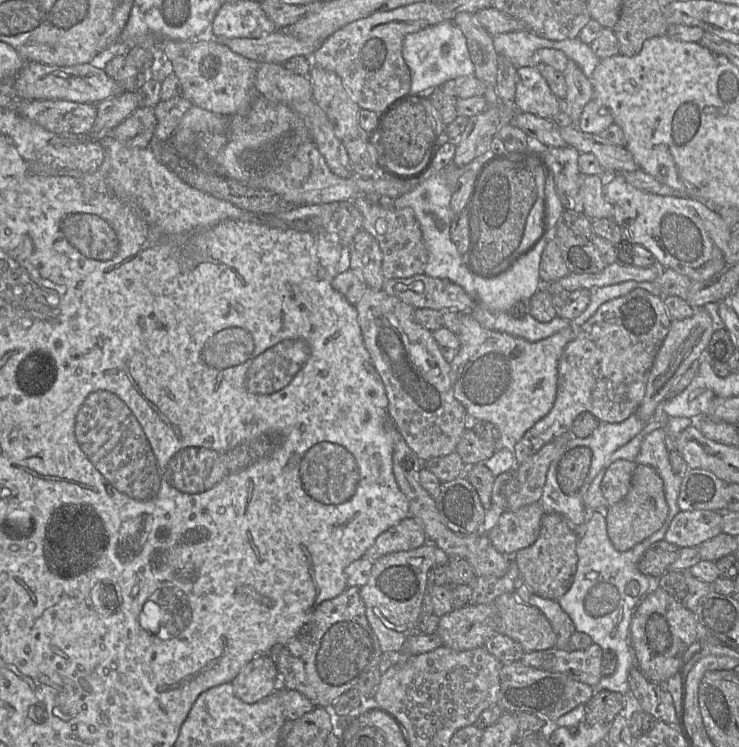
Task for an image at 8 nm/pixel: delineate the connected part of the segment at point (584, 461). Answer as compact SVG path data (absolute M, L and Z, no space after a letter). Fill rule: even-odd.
M577 446L563 454L558 463L557 480L565 494L580 494L590 472L592 456L591 449L586 446Z

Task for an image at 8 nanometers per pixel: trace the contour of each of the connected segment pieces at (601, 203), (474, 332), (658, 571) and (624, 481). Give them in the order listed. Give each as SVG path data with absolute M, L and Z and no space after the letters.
M582 175L581 198L583 213L592 220L613 218L612 205L604 196L605 175Z
M470 312L461 313L461 328L460 332L457 334L460 340L460 348L457 355L452 359L450 363L451 372L450 377L454 387L455 398L464 406L467 414L470 418L470 423L472 421L487 421L494 424L501 433L503 437L503 445L500 447L510 447L514 453L514 445L521 440L524 434L533 427L541 418L546 416L553 407L557 394L557 380L558 380L558 364L561 355L566 347L566 345L576 336L576 329L579 327L574 327L573 325L564 328L563 330L557 332L556 334L540 340L538 342L529 342L523 338L511 336L506 333L489 330L484 328L471 314Z
M664 539L654 543L645 551L638 562L640 572L659 579L678 559L680 549Z
M619 459L607 467L601 489L608 507L627 495L637 465L634 461Z

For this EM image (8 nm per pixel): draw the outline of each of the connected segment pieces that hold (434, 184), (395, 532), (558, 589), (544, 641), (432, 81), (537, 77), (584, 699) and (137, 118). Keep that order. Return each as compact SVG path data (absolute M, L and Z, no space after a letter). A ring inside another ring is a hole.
M430 173L419 181L417 186L394 201L394 208L411 208L420 225L424 245L428 252L425 275L448 280L460 286L468 295L475 299L474 274L466 264L450 237L450 223L453 218L450 207L453 189L448 187L441 173Z
M412 516L380 534L365 557L376 561L393 552L408 551L426 544L427 536L420 523Z
M544 513L540 534L535 543L519 550L513 559L520 571L520 582L533 593L545 598L560 599L571 588L577 571L577 544L575 528L559 513Z
M515 593L493 601L499 614L499 631L518 642L525 653L555 648L556 635L545 615L534 606L521 602Z
M443 21L407 34L402 44L402 55L411 74L410 91L405 96L419 95L427 90L432 92L457 77L475 75L466 38L453 21ZM443 45L448 45L448 53L443 52Z
M535 67L517 69L514 107L521 113L531 113L550 119L563 109L562 101L551 91Z
M517 661L504 664L501 668L499 700L496 704L503 713L515 716L528 713L555 723L577 706L585 705L592 696L590 685L576 681L564 673L536 669Z
M138 107L108 134L129 148L146 148L154 137L154 107Z

